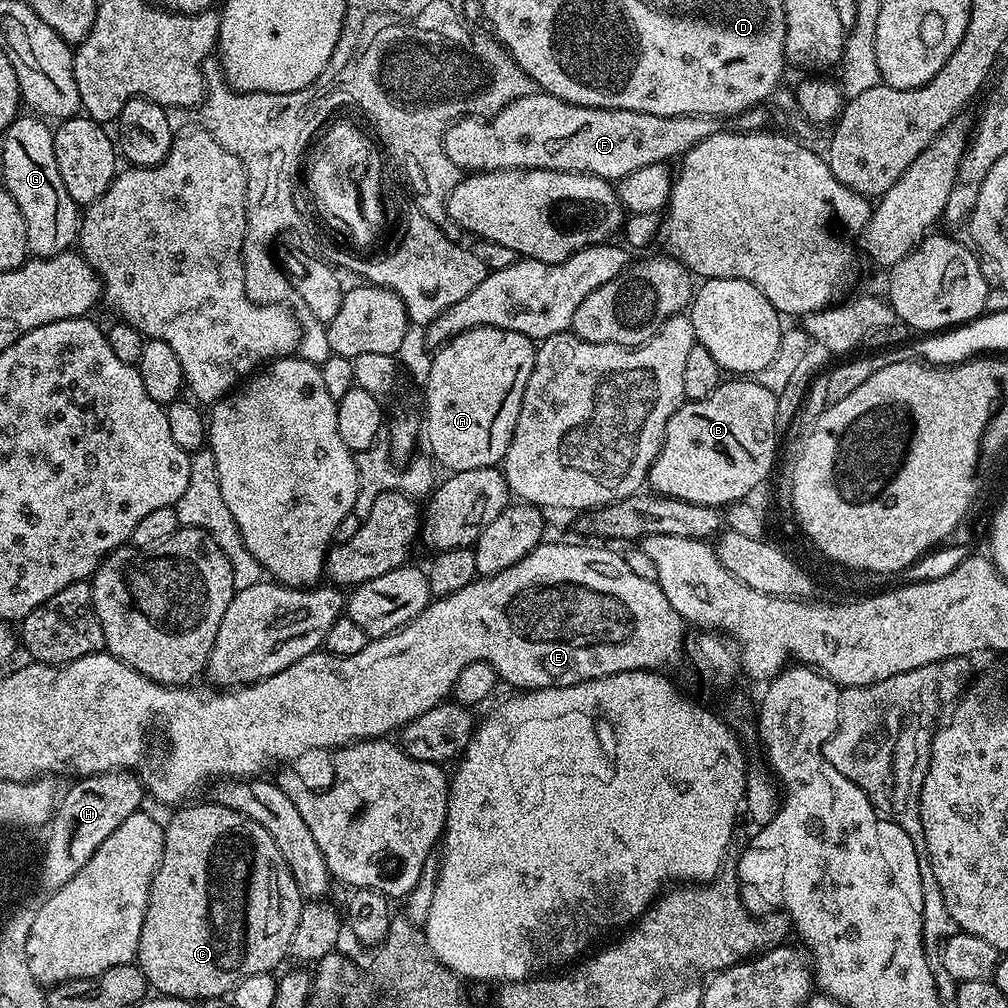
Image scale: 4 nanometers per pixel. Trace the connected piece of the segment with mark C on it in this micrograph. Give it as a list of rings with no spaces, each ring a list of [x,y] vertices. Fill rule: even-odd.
[[[215,802],[207,803],[192,804],[189,808],[181,807],[176,810],[181,810],[181,812],[174,813],[169,818],[168,824],[166,820],[163,825],[164,849],[160,865],[156,867],[152,884],[148,888],[148,905],[146,906],[146,914],[142,918],[142,934],[138,938],[138,950],[135,958],[135,963],[143,970],[149,985],[159,995],[177,996],[193,1002],[227,997],[236,985],[241,984],[246,977],[263,972],[271,973],[272,968],[278,967],[283,962],[284,955],[286,957],[289,955],[302,907],[300,888],[292,877],[288,863],[282,858],[282,850],[278,850],[274,838],[270,838],[268,831],[262,826],[258,826],[258,822],[254,822],[249,816],[243,816],[240,812],[230,810]]]

